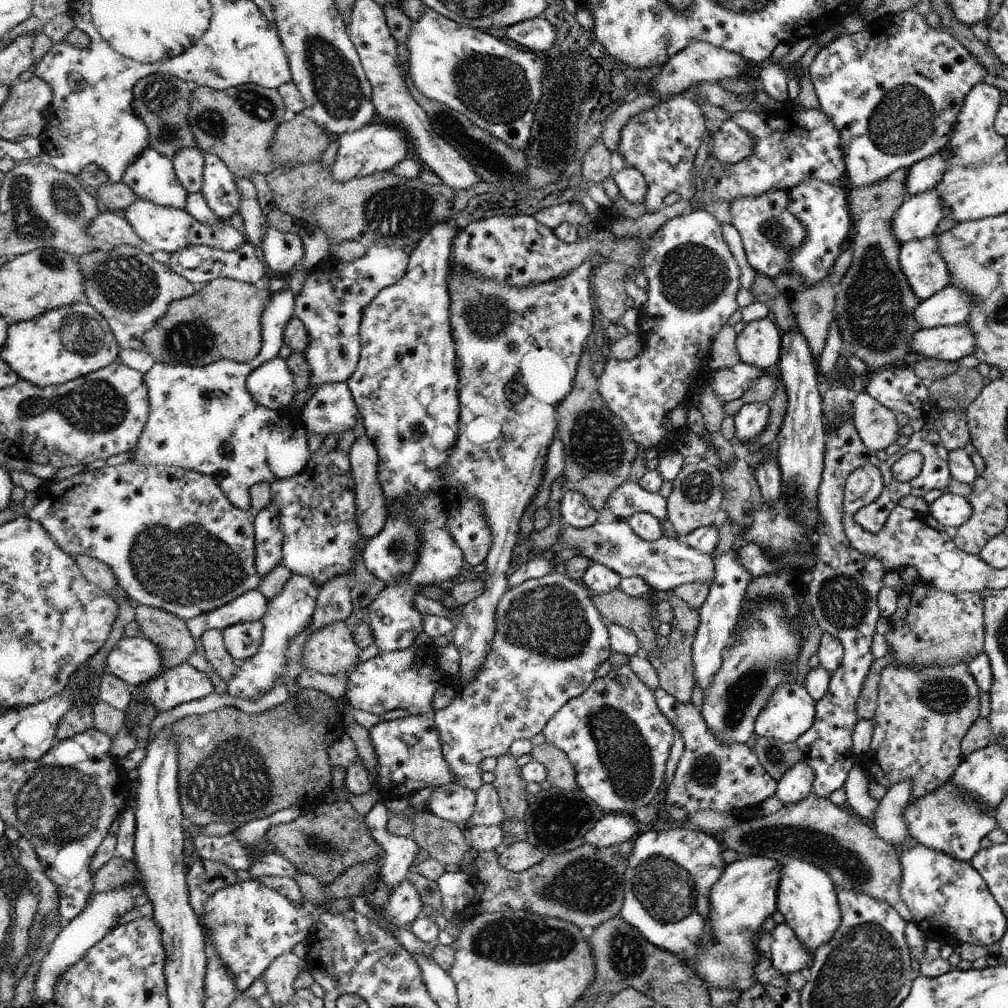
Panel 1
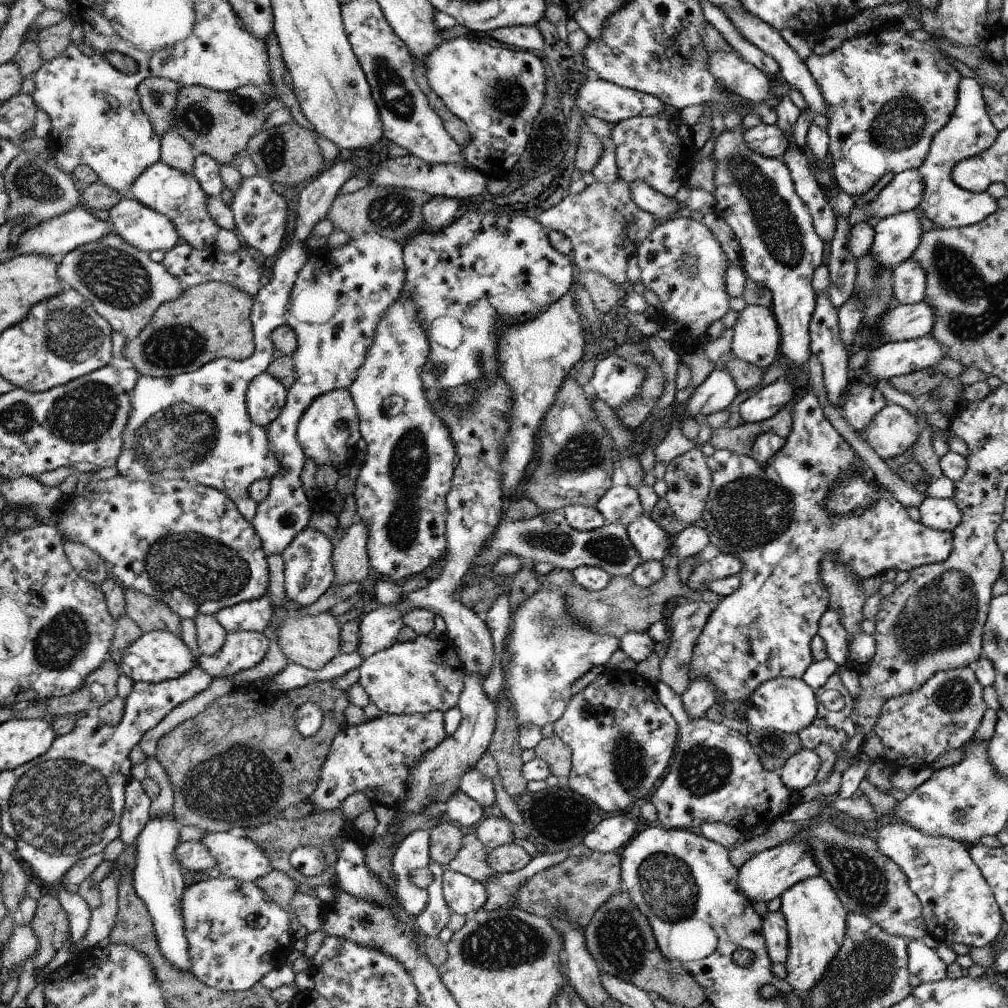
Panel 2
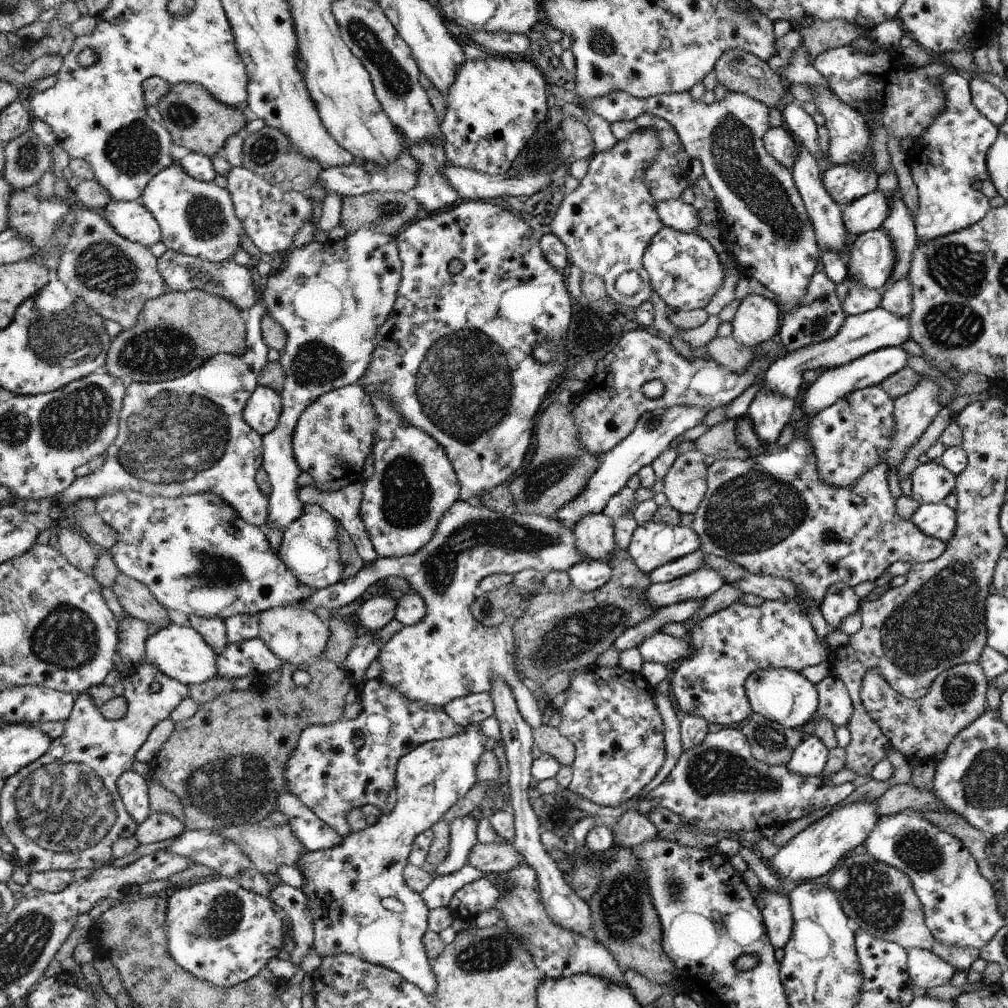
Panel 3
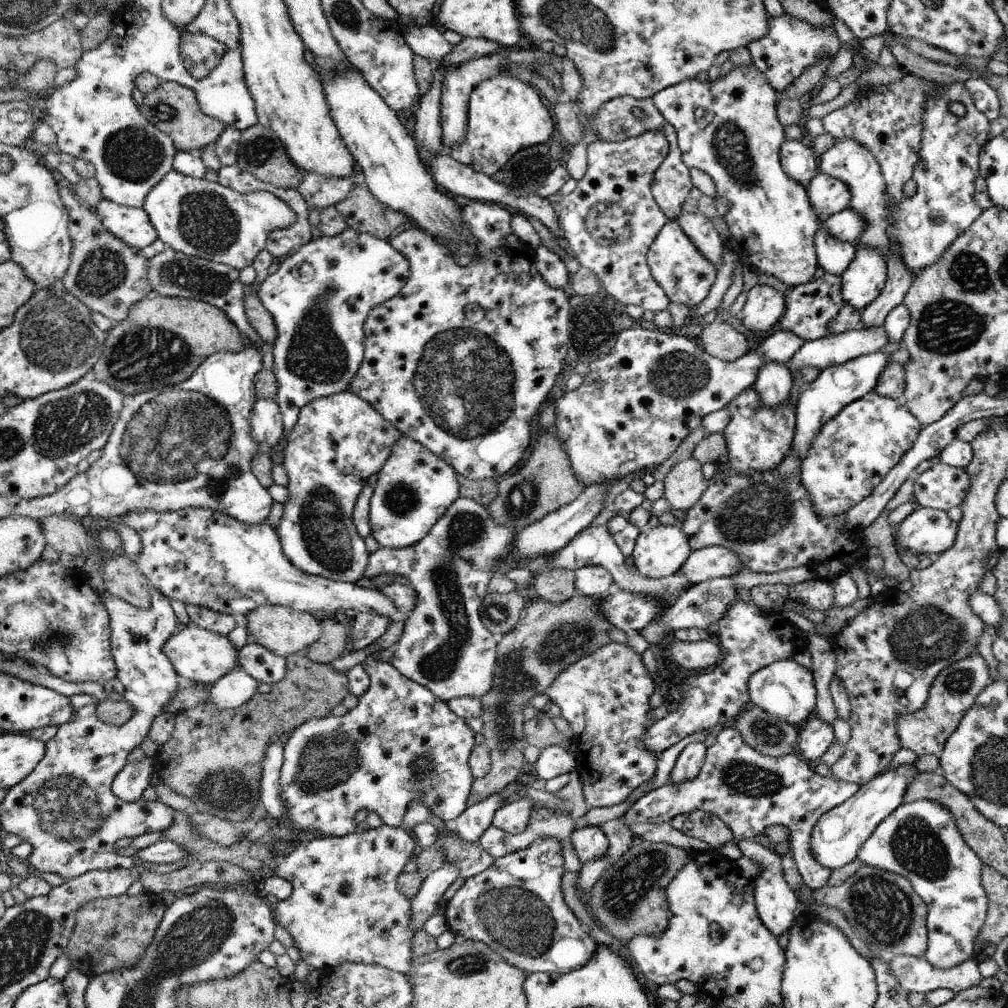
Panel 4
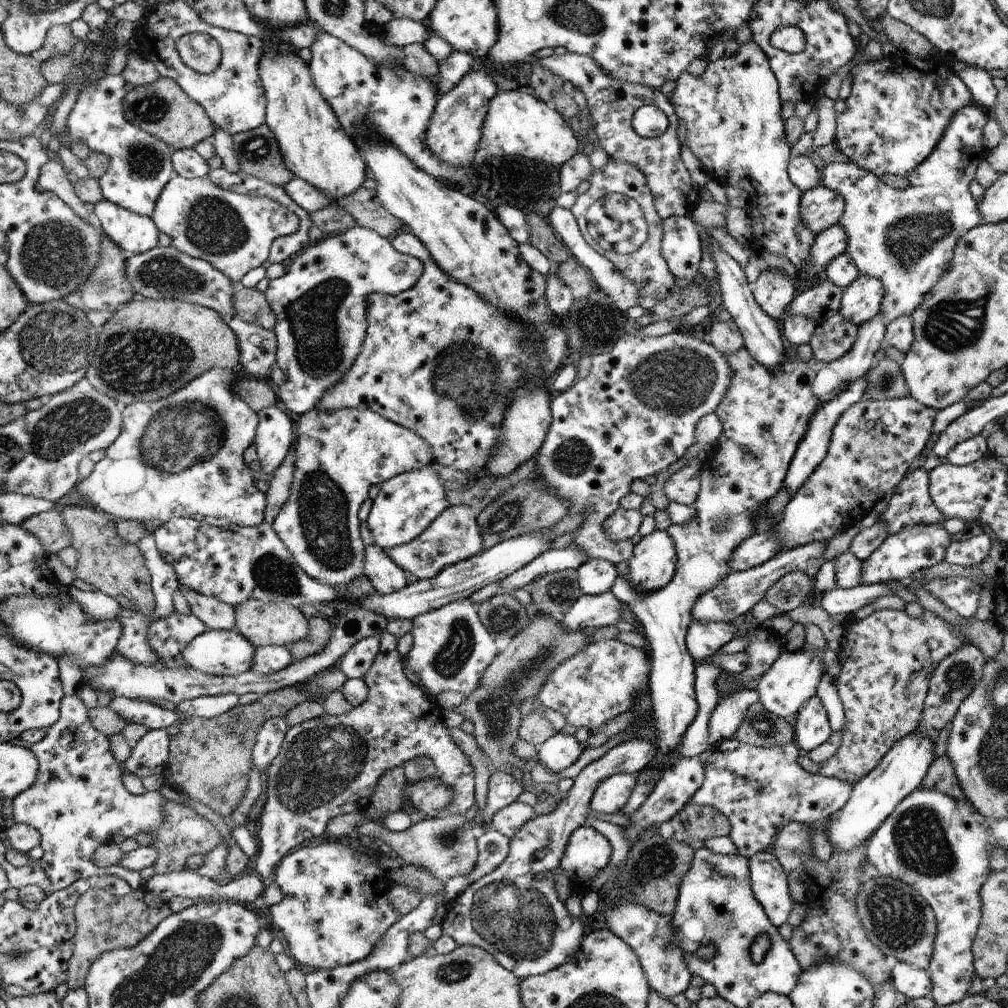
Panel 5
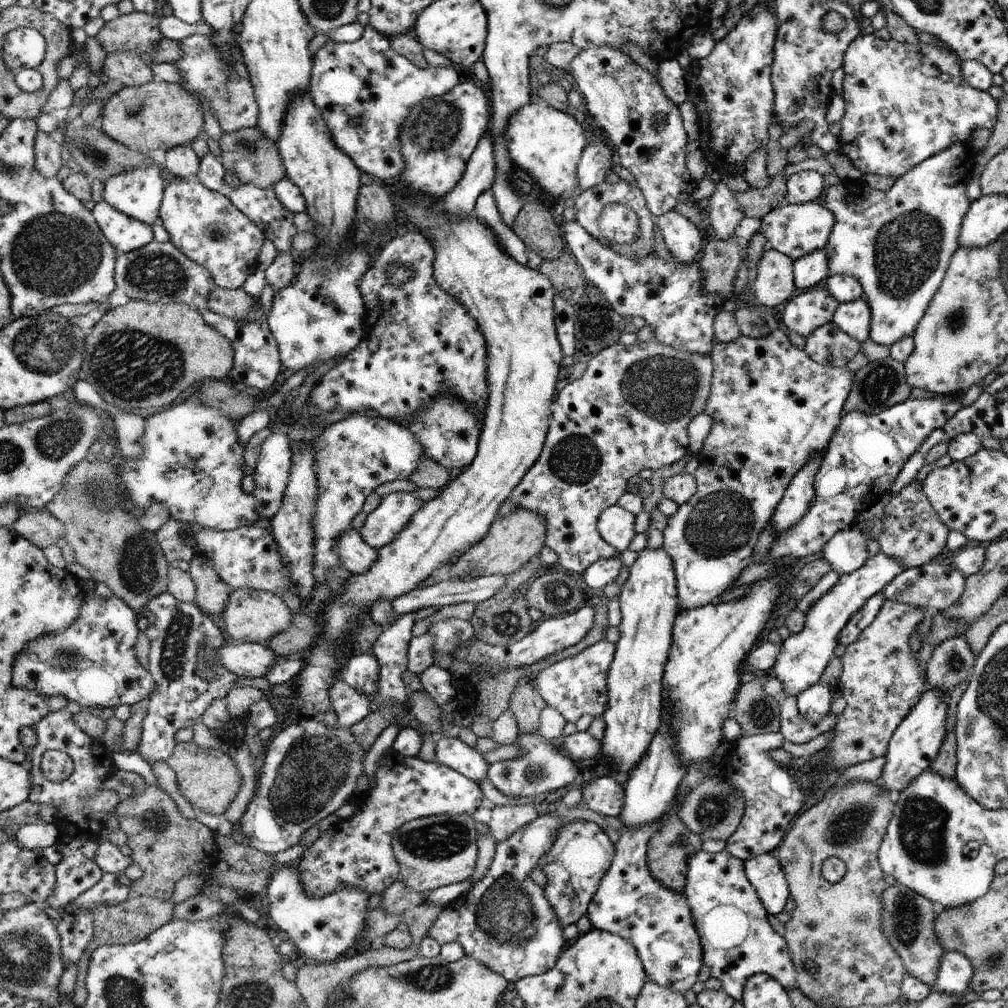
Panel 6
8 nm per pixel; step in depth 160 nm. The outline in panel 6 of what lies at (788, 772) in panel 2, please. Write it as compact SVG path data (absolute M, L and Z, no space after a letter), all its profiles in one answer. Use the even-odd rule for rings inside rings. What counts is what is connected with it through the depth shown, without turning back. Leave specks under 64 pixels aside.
M818 683L797 696L799 711L805 719L816 724L828 716L833 702L832 689L828 685Z

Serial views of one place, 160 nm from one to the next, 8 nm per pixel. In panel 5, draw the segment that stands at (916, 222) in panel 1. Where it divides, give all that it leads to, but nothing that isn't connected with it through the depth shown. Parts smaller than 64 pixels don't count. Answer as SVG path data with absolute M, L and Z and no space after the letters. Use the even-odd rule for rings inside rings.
M859 275L854 283L843 290L839 313L858 327L880 314L884 295L879 278Z

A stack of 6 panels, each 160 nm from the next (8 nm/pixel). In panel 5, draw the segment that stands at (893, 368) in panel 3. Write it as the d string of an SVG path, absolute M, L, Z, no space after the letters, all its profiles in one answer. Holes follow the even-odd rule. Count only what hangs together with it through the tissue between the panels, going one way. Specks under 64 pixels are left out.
M859 378L851 382L846 389L839 392L839 395L832 397L827 403L821 404L818 411L811 416L810 427L807 428L807 434L799 444L798 450L795 452L794 458L791 460L790 470L786 478L786 490L791 498L802 488L802 485L812 476L815 468L826 458L827 450L831 441L831 434L840 418L840 415L853 404L863 400L863 394L866 390L867 379Z

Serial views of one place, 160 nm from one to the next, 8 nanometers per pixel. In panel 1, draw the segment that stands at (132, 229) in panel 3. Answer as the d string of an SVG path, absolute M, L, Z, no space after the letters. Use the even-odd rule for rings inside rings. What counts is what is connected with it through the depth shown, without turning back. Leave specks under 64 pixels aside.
M137 198L128 208L125 208L122 214L145 242L147 249L151 249L151 252L164 250L164 252L172 254L192 245L206 245L210 248L218 247L225 251L231 251L246 241L245 234L234 229L228 223L213 229L210 225L196 220L191 213L184 209L163 207L141 198Z

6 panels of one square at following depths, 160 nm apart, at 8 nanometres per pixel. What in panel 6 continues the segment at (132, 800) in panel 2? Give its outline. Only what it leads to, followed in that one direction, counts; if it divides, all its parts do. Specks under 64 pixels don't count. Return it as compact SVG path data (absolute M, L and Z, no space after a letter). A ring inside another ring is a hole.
M166 590L150 600L146 608L140 611L139 627L147 637L152 639L150 642L150 664L148 672L154 677L156 687L152 695L149 696L148 702L146 702L147 715L143 720L139 748L136 752L151 764L152 761L168 760L178 746L174 739L176 732L178 732L180 728L190 728L190 726L194 728L196 719L201 718L204 711L206 711L216 699L225 698L229 690L235 687L238 677L233 672L225 669L224 665L216 664L215 662L212 664L209 662L209 665L215 672L214 679L203 679L199 675L197 660L200 656L200 650L204 652L204 650L206 650L206 644L211 649L223 647L227 637L219 622L205 613L195 602L179 601L172 593Z

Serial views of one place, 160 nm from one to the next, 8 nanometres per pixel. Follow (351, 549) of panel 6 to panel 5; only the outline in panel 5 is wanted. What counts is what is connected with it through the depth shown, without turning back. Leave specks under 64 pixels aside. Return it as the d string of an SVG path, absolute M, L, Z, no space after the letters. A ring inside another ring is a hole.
M368 545L366 550L366 564L363 574L368 576L376 593L389 595L408 585L405 570L402 570L387 553L378 545Z

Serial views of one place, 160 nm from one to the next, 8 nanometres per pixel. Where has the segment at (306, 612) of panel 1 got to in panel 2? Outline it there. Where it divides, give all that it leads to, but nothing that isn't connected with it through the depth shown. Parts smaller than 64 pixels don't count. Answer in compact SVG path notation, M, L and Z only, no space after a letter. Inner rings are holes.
M304 527L294 542L281 552L284 563L286 597L293 603L303 607L316 602L335 582L334 557L332 556L332 543L324 532L312 527Z

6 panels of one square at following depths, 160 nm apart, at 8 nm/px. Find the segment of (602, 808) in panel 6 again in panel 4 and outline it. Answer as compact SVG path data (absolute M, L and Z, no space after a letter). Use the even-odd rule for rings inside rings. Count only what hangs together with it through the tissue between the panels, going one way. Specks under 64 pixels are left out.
M610 641L608 644L601 646L598 650L592 652L588 656L583 656L578 662L567 665L562 672L558 673L558 676L552 681L552 684L545 690L545 694L548 694L549 700L554 703L561 710L561 716L569 722L572 730L574 731L574 737L572 741L577 745L577 752L575 757L577 763L575 769L580 774L580 780L583 788L583 795L589 808L596 807L611 807L612 805L618 805L628 800L631 796L631 792L635 791L635 788L641 787L642 783L647 783L647 780L654 778L656 772L656 760L658 757L655 753L652 753L647 748L646 742L644 742L644 734L650 730L650 722L648 722L648 710L650 710L650 696L654 694L654 680L652 676L648 674L646 666L642 664L641 654L636 654L630 645L626 643L615 643Z

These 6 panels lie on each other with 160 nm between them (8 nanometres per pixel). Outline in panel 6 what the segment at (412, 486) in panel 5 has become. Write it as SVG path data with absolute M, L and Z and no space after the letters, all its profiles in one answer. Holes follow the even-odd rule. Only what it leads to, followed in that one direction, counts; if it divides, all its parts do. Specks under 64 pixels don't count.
M400 491L382 496L380 506L368 514L359 535L371 549L389 545L395 536L412 522L424 502L414 494Z

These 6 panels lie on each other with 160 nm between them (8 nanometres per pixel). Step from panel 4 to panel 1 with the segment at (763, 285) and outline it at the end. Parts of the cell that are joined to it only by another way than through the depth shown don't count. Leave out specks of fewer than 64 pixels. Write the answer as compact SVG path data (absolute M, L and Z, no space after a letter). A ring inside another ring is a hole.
M769 315L747 322L735 343L741 360L763 371L781 358L780 340L783 338Z

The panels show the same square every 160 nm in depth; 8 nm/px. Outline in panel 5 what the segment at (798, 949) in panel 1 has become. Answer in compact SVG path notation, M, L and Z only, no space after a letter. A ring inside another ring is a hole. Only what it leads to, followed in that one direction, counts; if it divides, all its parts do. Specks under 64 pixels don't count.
M771 850L759 852L749 860L756 900L759 900L764 912L771 917L772 924L782 926L794 906L788 894L788 880L783 865Z

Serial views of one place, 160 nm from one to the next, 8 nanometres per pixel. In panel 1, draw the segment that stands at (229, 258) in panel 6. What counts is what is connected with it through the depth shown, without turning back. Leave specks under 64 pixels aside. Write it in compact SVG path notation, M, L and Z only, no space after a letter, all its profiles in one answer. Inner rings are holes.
M144 149L139 159L127 168L121 182L127 184L137 198L163 207L186 208L188 192L179 181L179 177L176 176L174 161L171 157L159 153L157 149Z

